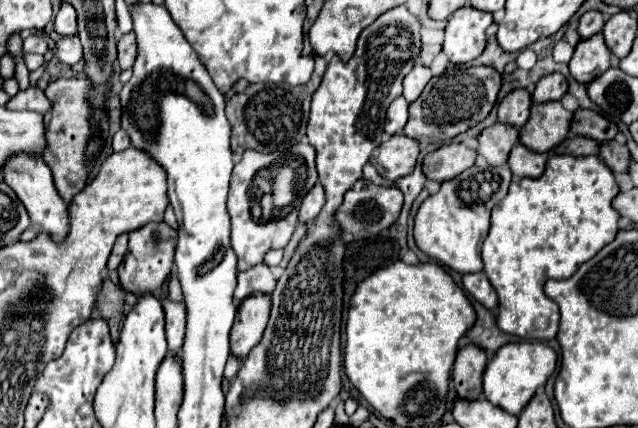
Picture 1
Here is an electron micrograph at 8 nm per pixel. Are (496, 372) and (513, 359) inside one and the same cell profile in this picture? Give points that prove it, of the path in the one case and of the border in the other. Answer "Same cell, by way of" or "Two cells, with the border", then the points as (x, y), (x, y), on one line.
Same cell, by way of (502, 364)

